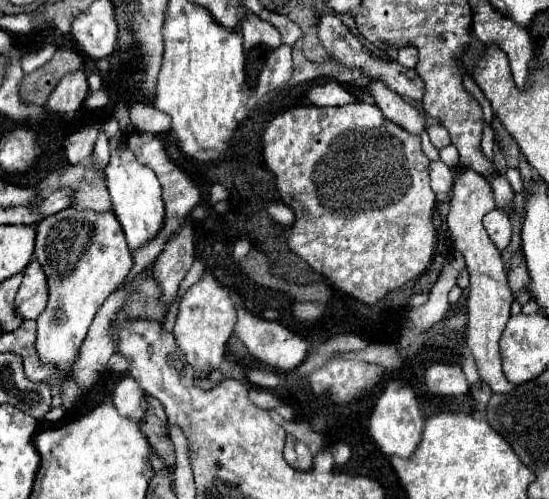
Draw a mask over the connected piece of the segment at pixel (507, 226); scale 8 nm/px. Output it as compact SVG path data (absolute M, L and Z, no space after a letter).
M490 210L484 216L484 228L488 232L488 236L492 238L492 242L504 250L510 244L510 236L512 236L512 224L510 224L510 216L502 210Z

